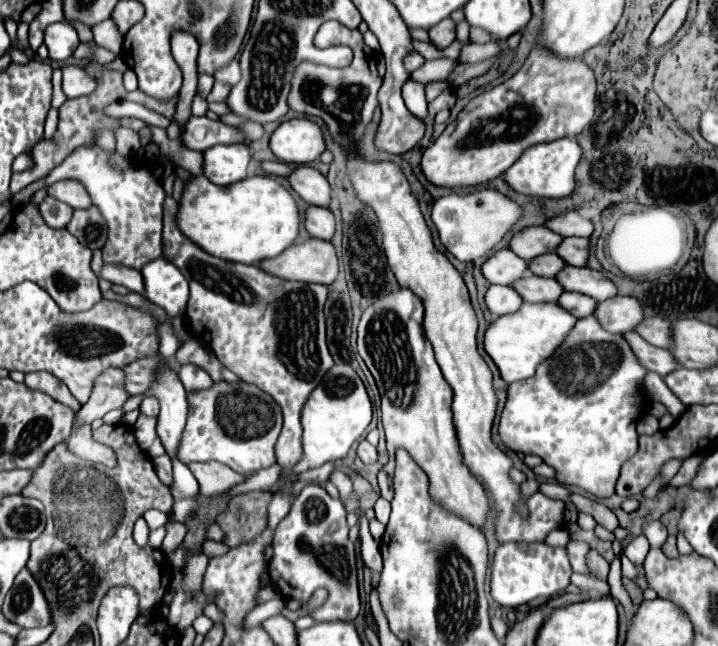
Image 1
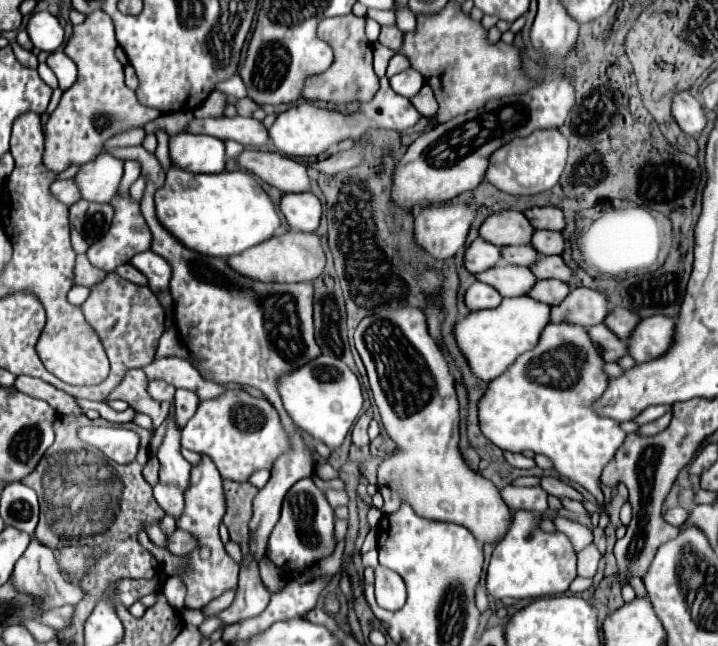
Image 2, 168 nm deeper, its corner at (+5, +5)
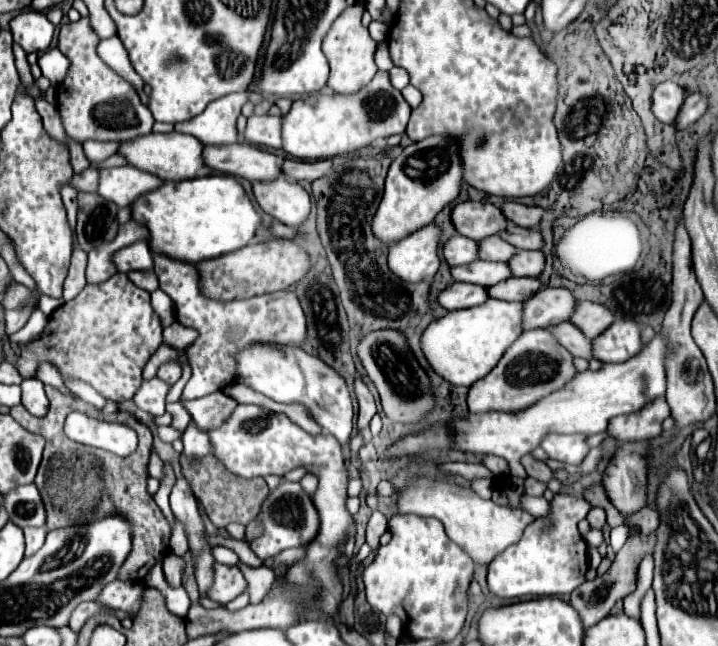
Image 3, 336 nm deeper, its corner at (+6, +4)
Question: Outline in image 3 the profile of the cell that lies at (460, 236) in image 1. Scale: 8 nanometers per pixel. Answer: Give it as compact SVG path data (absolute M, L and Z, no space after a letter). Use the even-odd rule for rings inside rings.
M432 222L394 242L388 252L388 266L406 282L430 280L440 266L440 236L442 228Z

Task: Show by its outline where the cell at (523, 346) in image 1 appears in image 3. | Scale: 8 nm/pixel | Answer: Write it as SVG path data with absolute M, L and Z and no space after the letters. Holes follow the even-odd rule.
M490 298L482 306L448 312L444 318L438 318L434 324L430 324L430 328L426 328L426 332L422 334L422 350L428 358L428 362L432 364L432 368L440 376L444 376L448 382L452 382L456 386L472 386L476 380L484 378L498 364L498 360L502 358L506 348L510 348L512 342L524 332L522 308L524 308L522 302L506 302L506 300Z

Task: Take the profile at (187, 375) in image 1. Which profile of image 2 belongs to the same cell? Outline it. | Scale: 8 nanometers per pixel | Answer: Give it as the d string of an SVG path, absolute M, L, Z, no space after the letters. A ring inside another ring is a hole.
M177 389L175 393L175 421L177 427L183 429L183 423L187 423L187 419L191 419L191 415L195 415L195 407L199 405L199 399L195 393L187 391L187 389Z

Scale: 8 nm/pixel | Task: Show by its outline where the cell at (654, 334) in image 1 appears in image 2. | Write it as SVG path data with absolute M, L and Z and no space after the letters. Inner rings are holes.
M613 307L611 315L607 315L607 319L605 319L605 325L611 327L611 331L615 331L615 335L619 335L619 339L627 339L637 323L639 323L639 315L635 315L629 309L623 309L623 307Z

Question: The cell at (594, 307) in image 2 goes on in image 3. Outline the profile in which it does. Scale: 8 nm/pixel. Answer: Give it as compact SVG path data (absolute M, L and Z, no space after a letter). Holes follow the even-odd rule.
M546 286L538 296L524 302L524 324L532 328L552 328L552 324L568 322L578 308L576 296L568 288Z

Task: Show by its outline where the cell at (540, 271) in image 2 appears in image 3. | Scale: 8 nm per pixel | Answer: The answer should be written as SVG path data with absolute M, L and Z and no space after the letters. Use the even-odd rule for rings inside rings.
M520 250L518 256L514 256L514 260L510 260L508 266L514 272L514 276L532 276L532 278L538 278L544 272L546 260L544 260L542 252Z

